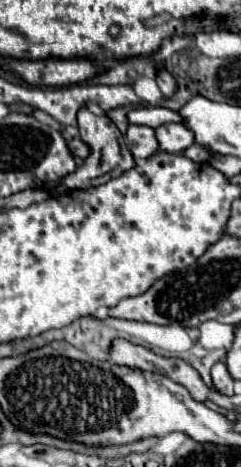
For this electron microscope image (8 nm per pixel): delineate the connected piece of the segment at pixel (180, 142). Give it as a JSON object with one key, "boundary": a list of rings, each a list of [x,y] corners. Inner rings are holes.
{"boundary":[[[167,123],[155,129],[157,141],[159,141],[159,149],[167,151],[167,153],[181,153],[185,151],[185,147],[193,145],[193,131],[189,131],[189,127],[185,125],[177,125],[177,123]]]}

